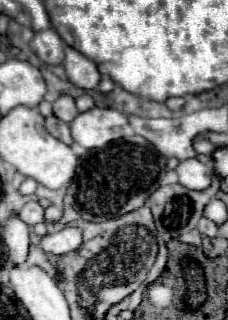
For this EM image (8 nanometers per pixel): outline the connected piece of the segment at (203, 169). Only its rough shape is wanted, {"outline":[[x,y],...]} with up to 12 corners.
{"outline":[[198,159],[180,161],[178,183],[194,191],[206,189],[212,169]]}

